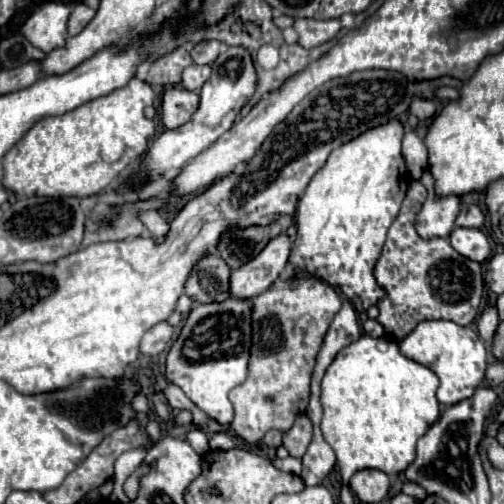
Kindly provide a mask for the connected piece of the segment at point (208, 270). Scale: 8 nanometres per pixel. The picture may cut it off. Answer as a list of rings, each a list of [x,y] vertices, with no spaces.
[[[216,254],[202,258],[184,290],[194,302],[222,302],[230,298],[230,266]]]

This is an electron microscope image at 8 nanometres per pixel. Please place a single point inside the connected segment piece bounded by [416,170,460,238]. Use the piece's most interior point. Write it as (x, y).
(436, 218)

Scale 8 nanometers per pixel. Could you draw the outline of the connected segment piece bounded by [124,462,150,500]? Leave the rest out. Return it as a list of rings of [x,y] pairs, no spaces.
[[[140,464],[128,478],[126,478],[126,482],[124,482],[124,494],[130,498],[130,500],[134,500],[136,496],[138,496],[138,488],[140,488],[140,480],[146,476],[150,472],[150,466],[148,464]]]

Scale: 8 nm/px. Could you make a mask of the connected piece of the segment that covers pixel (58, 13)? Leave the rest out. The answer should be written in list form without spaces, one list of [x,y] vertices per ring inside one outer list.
[[[46,2],[34,10],[34,14],[24,22],[22,34],[26,40],[40,48],[44,54],[64,46],[68,32],[66,22],[70,16],[71,8],[58,2]]]

